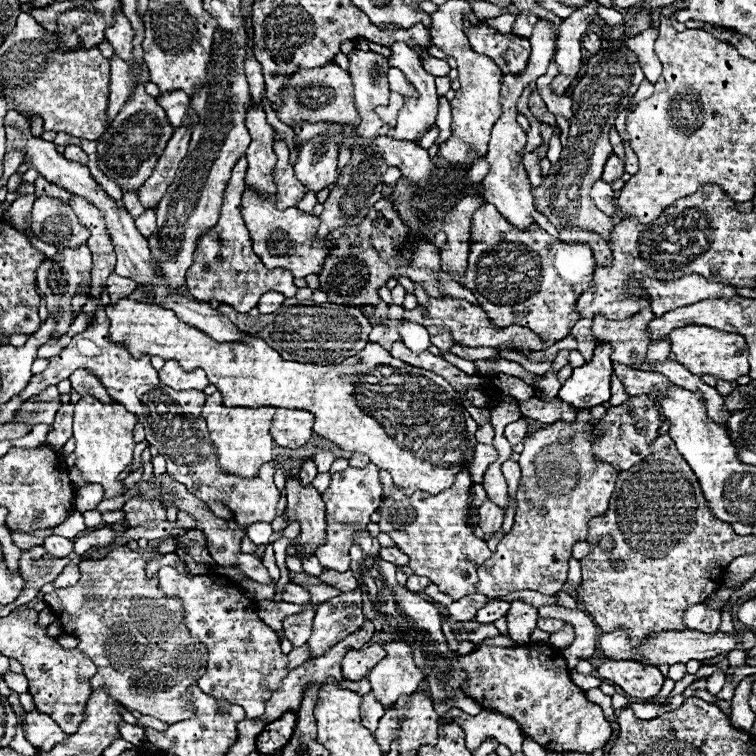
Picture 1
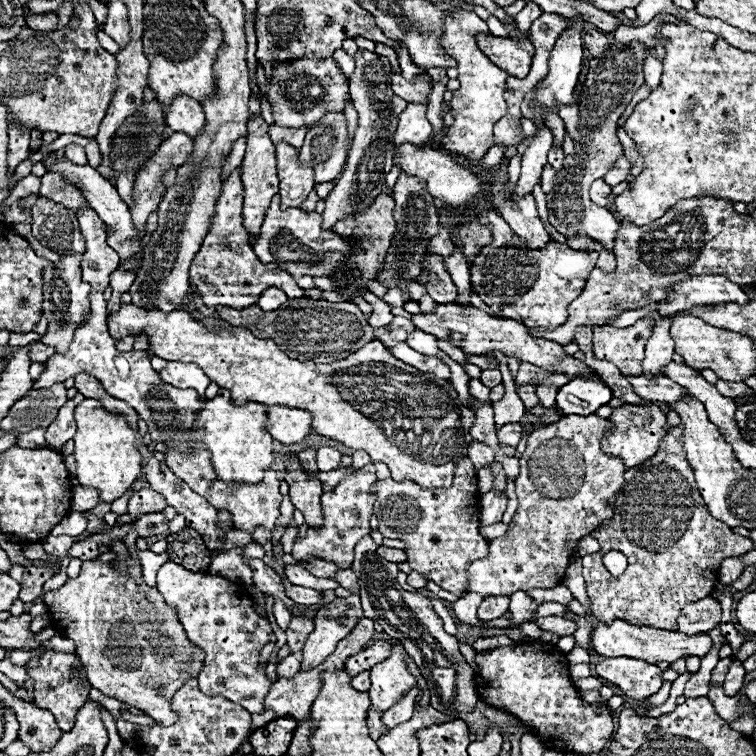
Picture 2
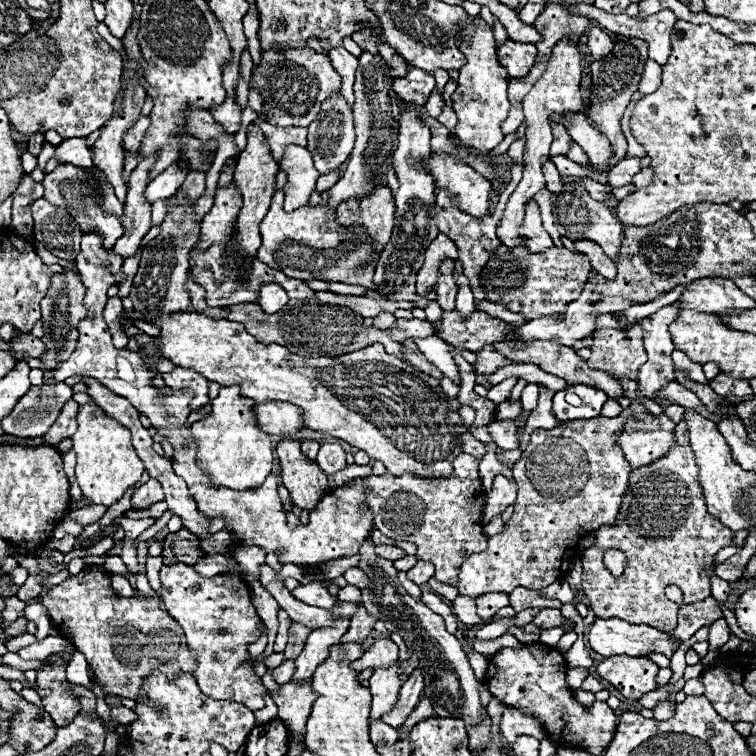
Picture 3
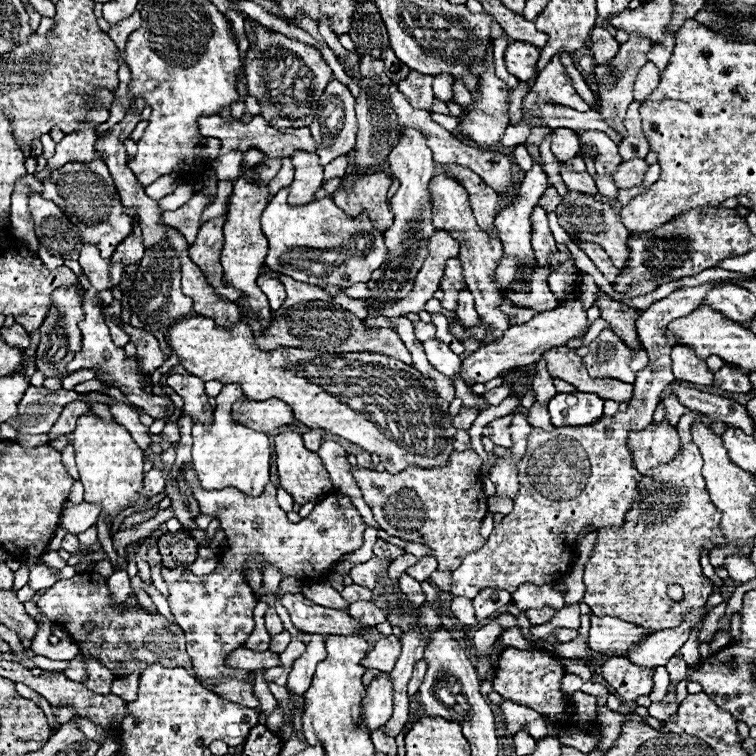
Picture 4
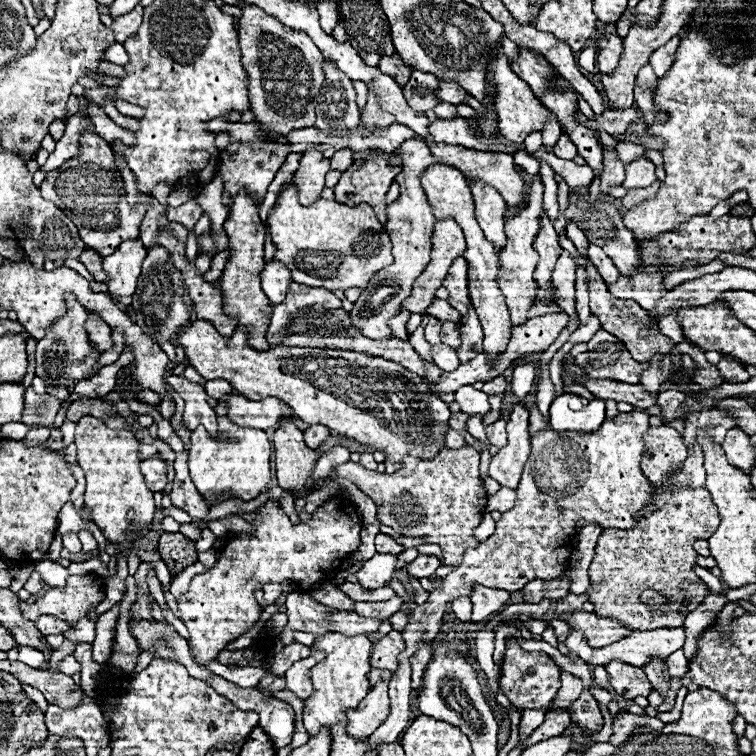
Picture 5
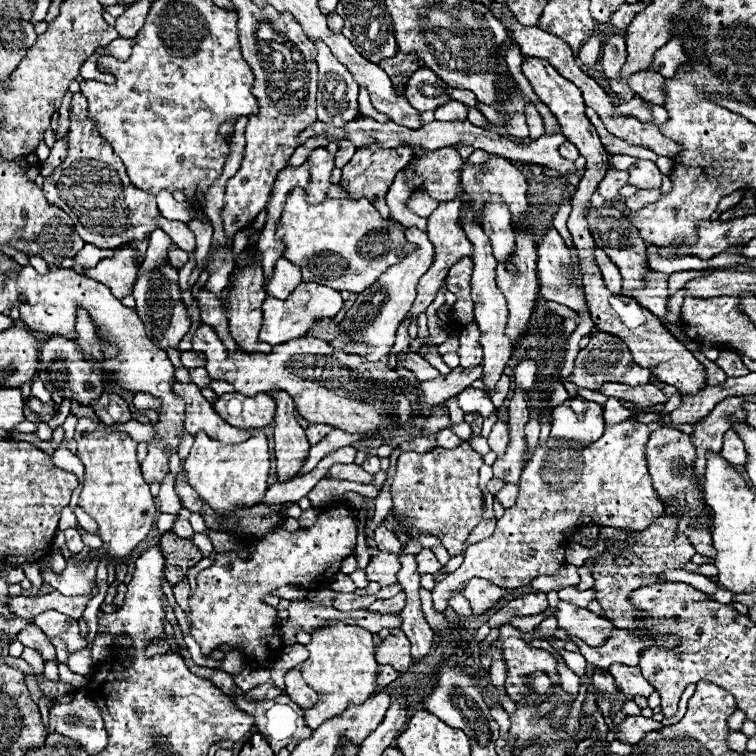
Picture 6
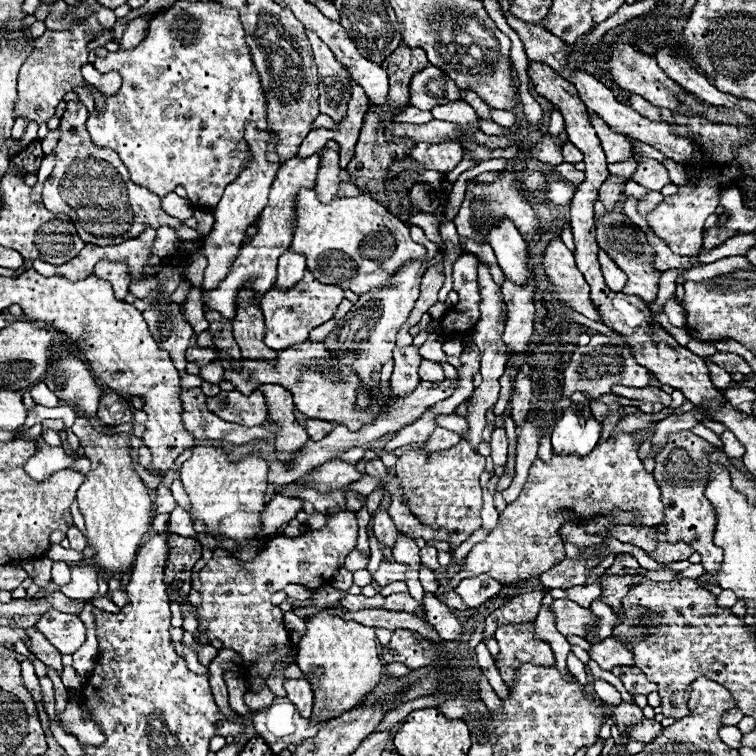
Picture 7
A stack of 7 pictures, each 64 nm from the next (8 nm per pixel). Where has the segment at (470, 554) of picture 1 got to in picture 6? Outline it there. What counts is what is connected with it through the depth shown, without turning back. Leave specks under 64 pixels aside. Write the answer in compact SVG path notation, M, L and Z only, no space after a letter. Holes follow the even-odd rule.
M462 442L454 450L436 448L428 454L402 452L390 484L392 514L408 530L436 536L450 558L462 554L464 542L482 520L484 498L478 480L482 464L482 456L468 442ZM334 464L330 468L328 478L336 478L336 480L350 480L350 482L358 482L358 484L372 484L374 482L374 474L368 474L362 470L362 466L358 464Z

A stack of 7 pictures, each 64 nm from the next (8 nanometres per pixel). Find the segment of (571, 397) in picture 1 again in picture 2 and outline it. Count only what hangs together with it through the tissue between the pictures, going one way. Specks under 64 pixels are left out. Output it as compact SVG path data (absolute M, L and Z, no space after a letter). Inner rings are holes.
M572 378L568 384L564 384L558 390L556 404L562 410L562 414L594 414L600 406L608 404L612 400L612 392L606 386L602 378ZM570 396L578 398L580 404L572 404Z

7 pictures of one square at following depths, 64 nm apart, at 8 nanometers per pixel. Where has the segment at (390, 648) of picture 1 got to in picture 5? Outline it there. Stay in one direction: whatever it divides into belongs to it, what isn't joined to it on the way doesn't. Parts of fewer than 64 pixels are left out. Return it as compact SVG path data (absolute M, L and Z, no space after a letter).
M376 682L366 698L358 704L358 708L348 714L348 734L366 738L370 736L390 714L390 698L388 684Z

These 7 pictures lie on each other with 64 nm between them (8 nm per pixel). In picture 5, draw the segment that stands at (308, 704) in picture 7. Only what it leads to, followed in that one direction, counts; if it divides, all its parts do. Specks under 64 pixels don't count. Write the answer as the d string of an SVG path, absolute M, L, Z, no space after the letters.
M312 648L312 652L310 652L308 658L294 662L294 666L286 672L286 688L288 688L290 692L294 692L300 700L306 700L306 698L312 694L312 680L310 680L310 676L308 676L308 672L310 672L310 668L314 668L316 662L322 660L324 656L326 656L326 654L324 654L322 650L314 650L314 648Z

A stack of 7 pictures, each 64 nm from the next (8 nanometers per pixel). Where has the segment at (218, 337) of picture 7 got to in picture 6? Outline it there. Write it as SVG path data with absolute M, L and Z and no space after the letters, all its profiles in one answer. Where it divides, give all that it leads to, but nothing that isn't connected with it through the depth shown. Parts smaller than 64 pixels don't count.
M200 288L196 300L198 300L198 308L200 308L200 318L202 318L202 322L208 324L208 326L212 326L212 328L218 332L218 336L222 338L222 344L224 344L230 352L236 350L236 342L234 342L234 338L230 336L228 320L226 320L226 316L224 316L224 306L222 306L218 294Z

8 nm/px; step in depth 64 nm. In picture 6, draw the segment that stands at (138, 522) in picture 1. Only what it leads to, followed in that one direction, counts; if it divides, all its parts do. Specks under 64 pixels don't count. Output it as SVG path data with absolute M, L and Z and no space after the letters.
M156 444L148 446L148 456L142 462L142 474L148 484L150 482L162 484L164 476L168 474L168 456L162 452L160 446L156 446Z

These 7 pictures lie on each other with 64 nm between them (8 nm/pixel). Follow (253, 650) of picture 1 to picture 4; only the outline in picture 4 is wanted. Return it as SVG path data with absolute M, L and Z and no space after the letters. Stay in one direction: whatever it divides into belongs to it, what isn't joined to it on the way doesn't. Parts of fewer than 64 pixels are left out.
M192 462L182 464L180 470L184 472L194 498L198 500L200 514L216 516L220 520L220 528L228 536L228 548L222 554L216 572L210 576L194 576L192 572L186 572L184 566L162 568L162 578L168 586L170 610L186 634L186 650L202 686L230 702L242 704L246 708L260 708L260 700L256 698L252 684L246 682L248 672L230 668L224 662L228 654L244 646L254 630L252 612L256 598L242 570L244 560L260 552L264 556L266 568L274 566L284 572L284 576L296 576L300 580L320 580L330 572L336 560L362 546L362 536L368 524L362 520L352 500L342 492L334 492L322 498L308 518L300 520L298 524L290 524L286 512L276 502L274 482L268 482L264 492L252 498L234 488L222 488L220 492L204 490L192 470Z

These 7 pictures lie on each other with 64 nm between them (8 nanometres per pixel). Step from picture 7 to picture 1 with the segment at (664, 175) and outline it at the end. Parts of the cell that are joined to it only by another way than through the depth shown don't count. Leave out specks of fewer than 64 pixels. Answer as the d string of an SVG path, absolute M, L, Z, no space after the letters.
M616 156L608 158L608 160L606 160L606 166L604 166L604 174L602 174L602 180L610 184L612 180L620 178L622 174L624 174L624 166L622 166L622 162L620 162Z

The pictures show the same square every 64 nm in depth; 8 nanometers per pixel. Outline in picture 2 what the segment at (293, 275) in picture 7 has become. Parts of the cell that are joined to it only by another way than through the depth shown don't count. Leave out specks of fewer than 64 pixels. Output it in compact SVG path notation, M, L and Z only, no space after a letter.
M268 288L260 294L260 300L258 300L258 306L264 310L264 312L272 312L272 310L278 310L284 302L288 302L286 294L282 294L282 290L278 288Z

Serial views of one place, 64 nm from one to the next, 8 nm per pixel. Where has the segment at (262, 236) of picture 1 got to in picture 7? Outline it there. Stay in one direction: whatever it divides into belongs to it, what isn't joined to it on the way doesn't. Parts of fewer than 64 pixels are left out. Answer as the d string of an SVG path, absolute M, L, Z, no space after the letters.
M302 188L296 194L294 216L296 216L296 228L294 228L290 250L304 254L306 270L312 272L318 278L318 282L340 286L342 290L352 290L356 294L364 294L374 288L382 288L384 284L388 284L390 276L394 274L398 266L402 266L404 262L412 258L420 258L426 252L420 244L416 244L410 238L408 226L400 218L392 216L386 208L382 208L378 202L374 202L366 194L360 194L354 198L336 198L328 204L322 204L316 200L314 190Z

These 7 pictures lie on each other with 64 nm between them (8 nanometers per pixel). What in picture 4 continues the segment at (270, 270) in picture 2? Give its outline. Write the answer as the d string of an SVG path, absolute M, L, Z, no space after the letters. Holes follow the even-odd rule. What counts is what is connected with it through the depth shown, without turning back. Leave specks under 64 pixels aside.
M226 212L222 216L216 216L200 226L196 242L188 248L190 260L194 260L204 274L206 282L214 288L214 292L224 300L224 302L238 302L242 298L242 292L222 284L222 268L220 268L220 250L224 242L224 222L226 222ZM278 274L278 278L282 280L288 298L286 298L286 303L274 313L276 317L284 314L290 306L294 306L298 302L308 302L308 300L326 300L326 302L330 302L330 296L318 286L312 286L312 284L306 284L306 282L296 282L294 278L284 276L284 274Z

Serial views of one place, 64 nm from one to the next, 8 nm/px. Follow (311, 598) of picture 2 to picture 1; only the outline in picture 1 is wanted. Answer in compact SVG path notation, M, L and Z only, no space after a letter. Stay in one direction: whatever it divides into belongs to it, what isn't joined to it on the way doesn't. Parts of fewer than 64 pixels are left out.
M286 584L280 598L282 598L284 602L290 602L290 604L306 604L306 602L308 602L308 592L302 590L302 588L296 586L296 584Z

